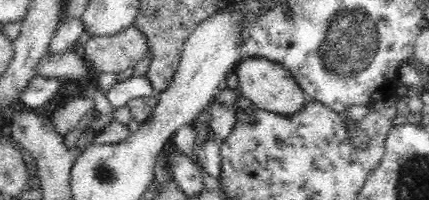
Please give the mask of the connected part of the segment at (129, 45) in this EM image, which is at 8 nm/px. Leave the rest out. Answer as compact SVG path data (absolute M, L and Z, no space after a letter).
M130 26L114 35L91 36L79 47L87 66L98 77L102 73L120 73L133 68L149 53L147 37Z

